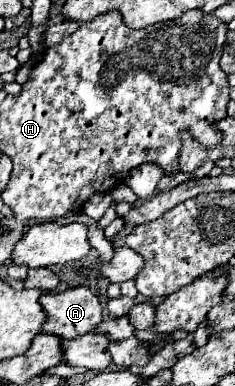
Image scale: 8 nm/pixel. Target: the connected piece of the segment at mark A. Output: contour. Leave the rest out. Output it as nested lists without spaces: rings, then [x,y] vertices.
[[[68,287],[64,293],[42,293],[40,305],[46,313],[42,333],[74,339],[90,333],[102,321],[102,305],[88,287]]]

